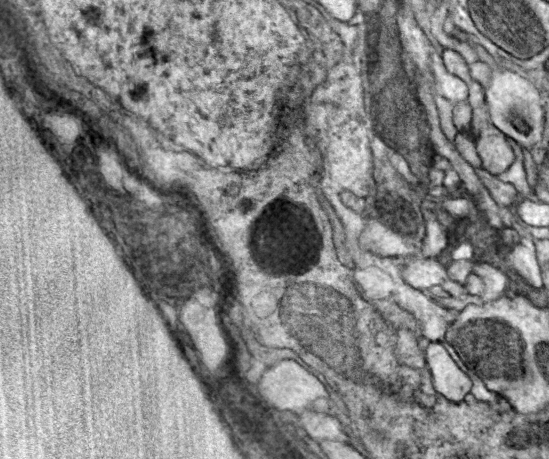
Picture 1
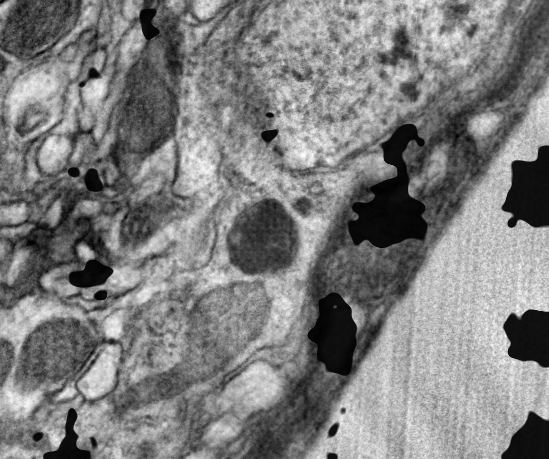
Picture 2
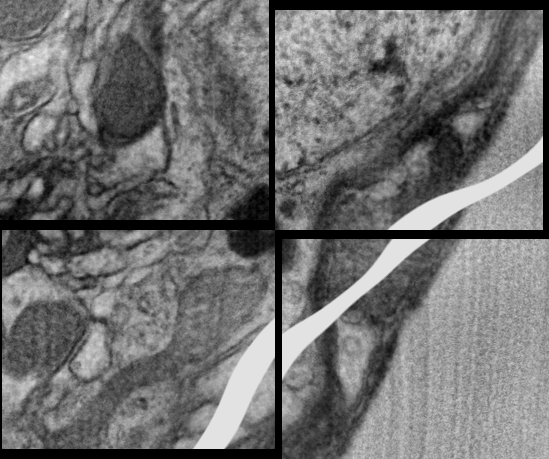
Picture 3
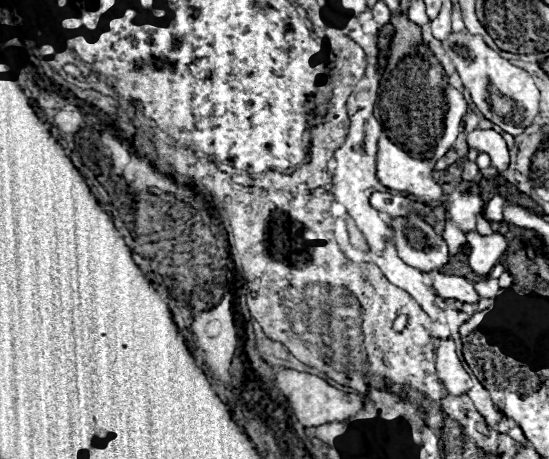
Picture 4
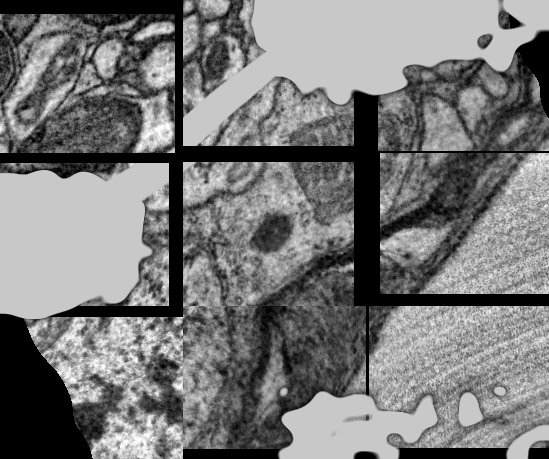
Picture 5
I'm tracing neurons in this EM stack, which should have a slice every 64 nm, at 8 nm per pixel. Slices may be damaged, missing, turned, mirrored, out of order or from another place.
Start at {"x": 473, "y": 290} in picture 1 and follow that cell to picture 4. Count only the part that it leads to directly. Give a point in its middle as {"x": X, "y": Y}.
{"x": 487, "y": 290}

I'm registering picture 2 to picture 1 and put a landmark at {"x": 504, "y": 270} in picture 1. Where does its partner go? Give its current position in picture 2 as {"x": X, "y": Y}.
{"x": 44, "y": 270}

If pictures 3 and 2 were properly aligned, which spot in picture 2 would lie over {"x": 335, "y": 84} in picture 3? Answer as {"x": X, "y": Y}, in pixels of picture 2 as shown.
{"x": 344, "y": 77}

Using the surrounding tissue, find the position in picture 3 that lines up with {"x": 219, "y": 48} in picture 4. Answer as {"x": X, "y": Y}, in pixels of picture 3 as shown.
{"x": 321, "y": 56}

